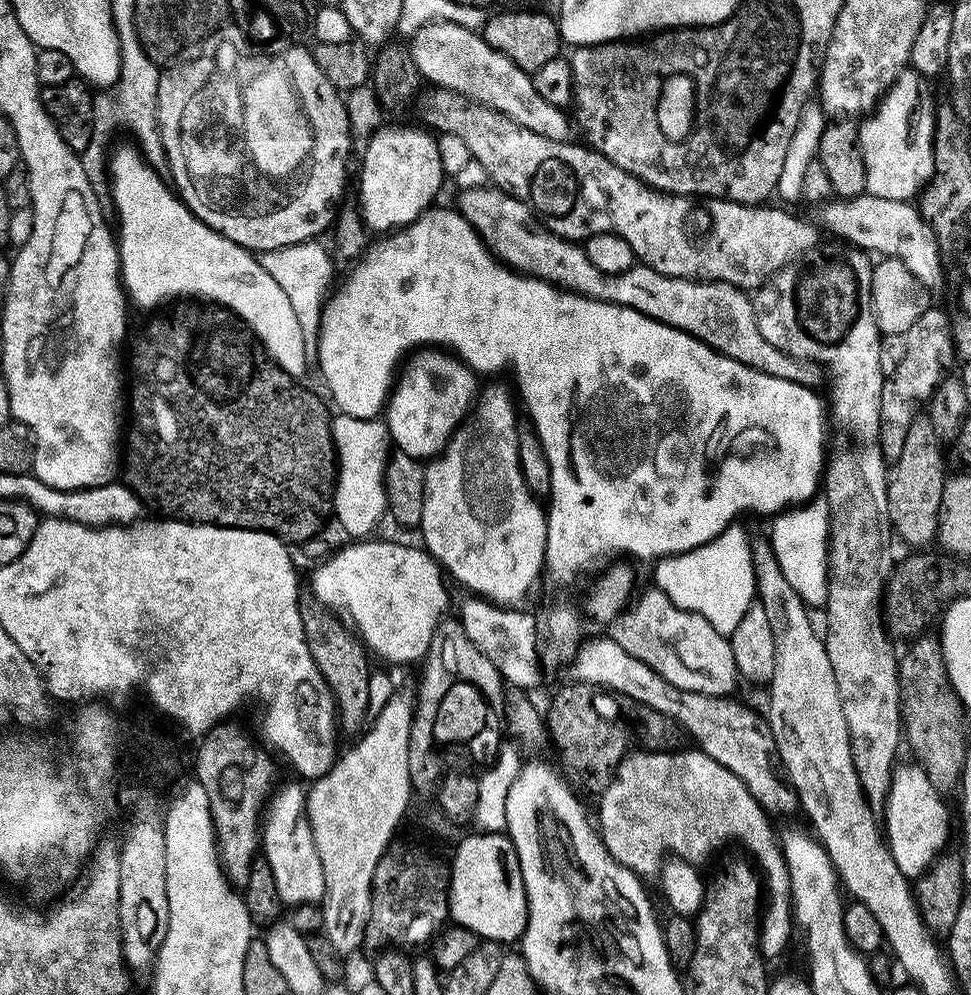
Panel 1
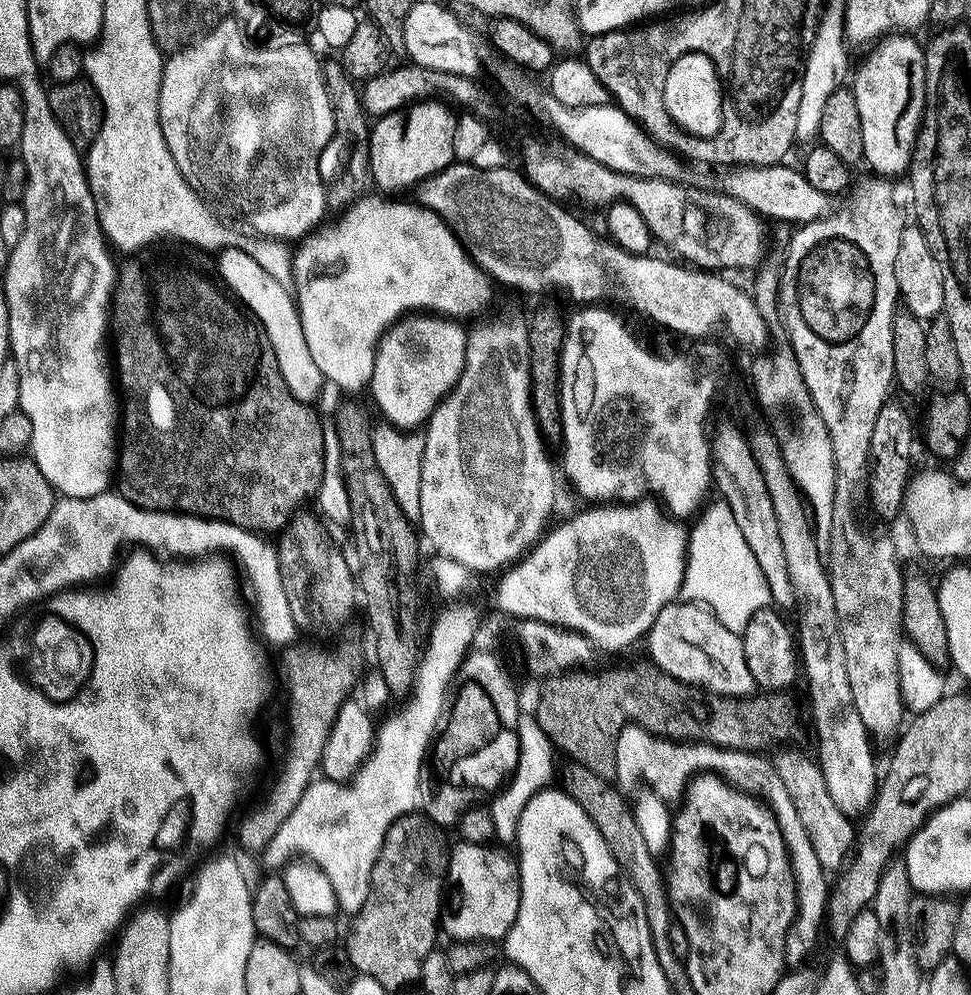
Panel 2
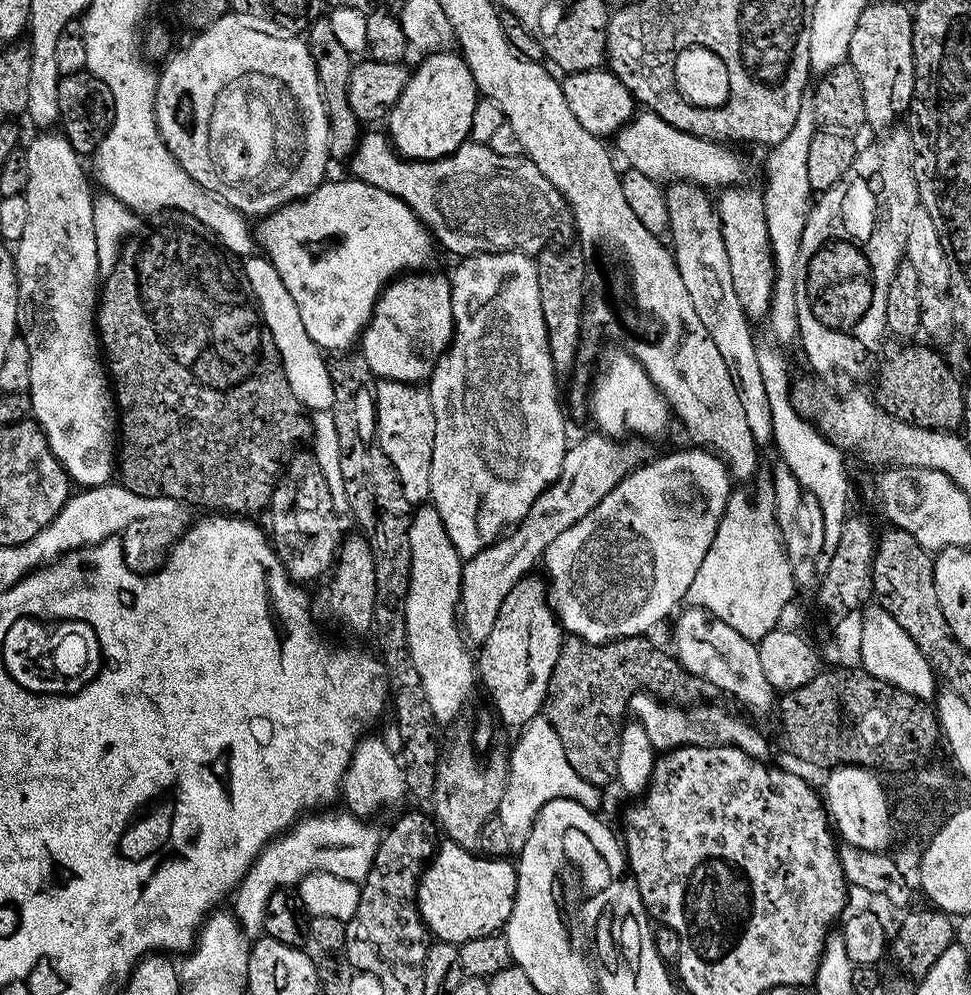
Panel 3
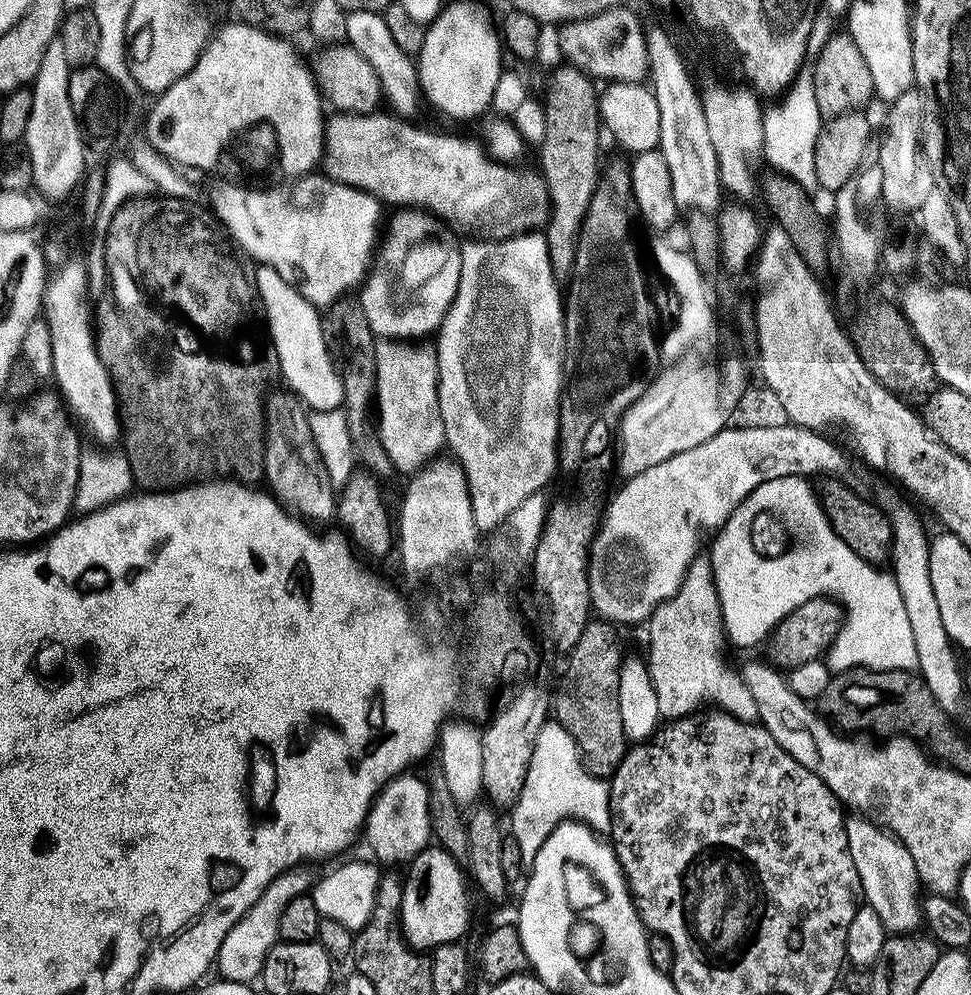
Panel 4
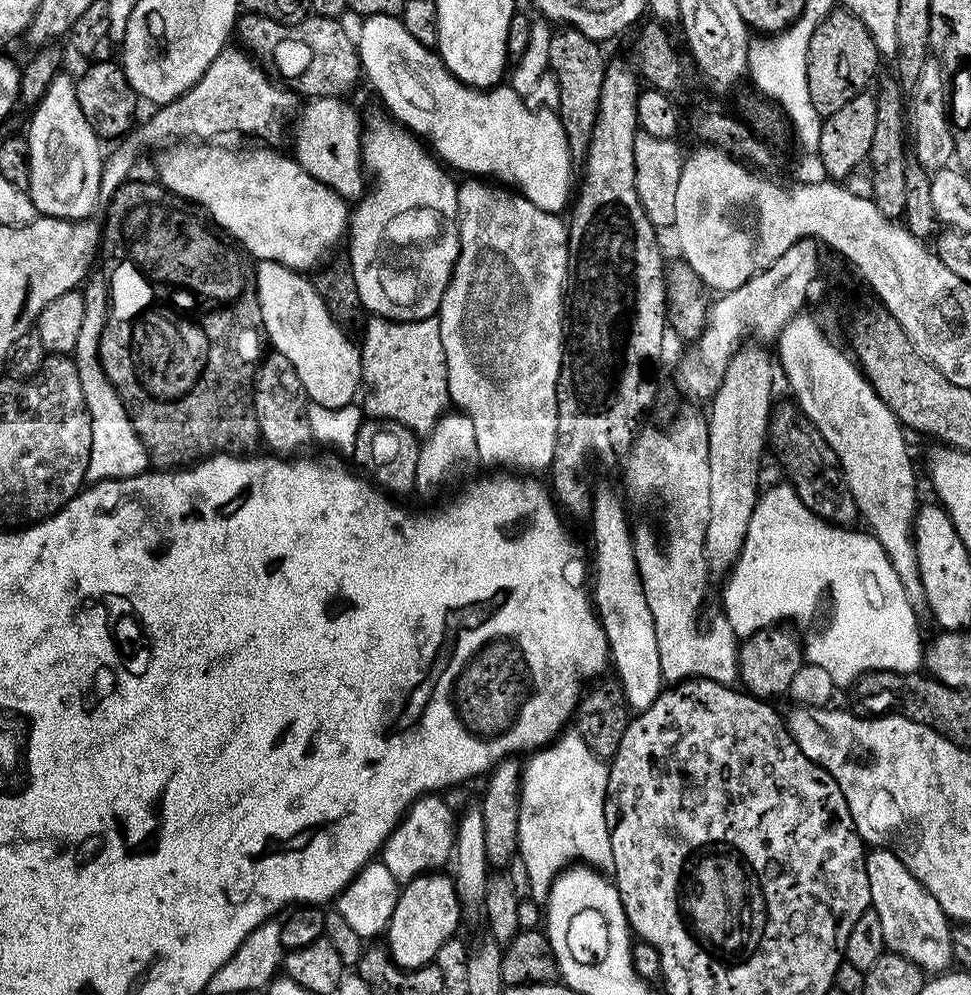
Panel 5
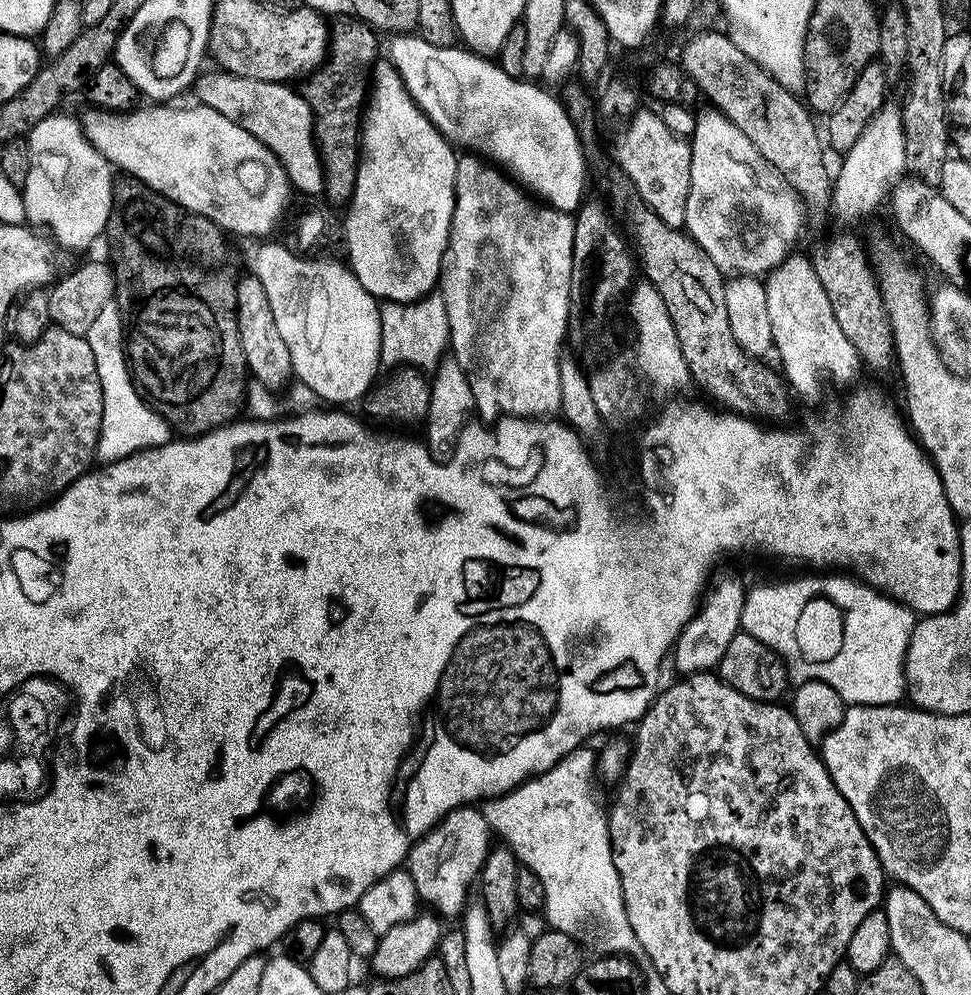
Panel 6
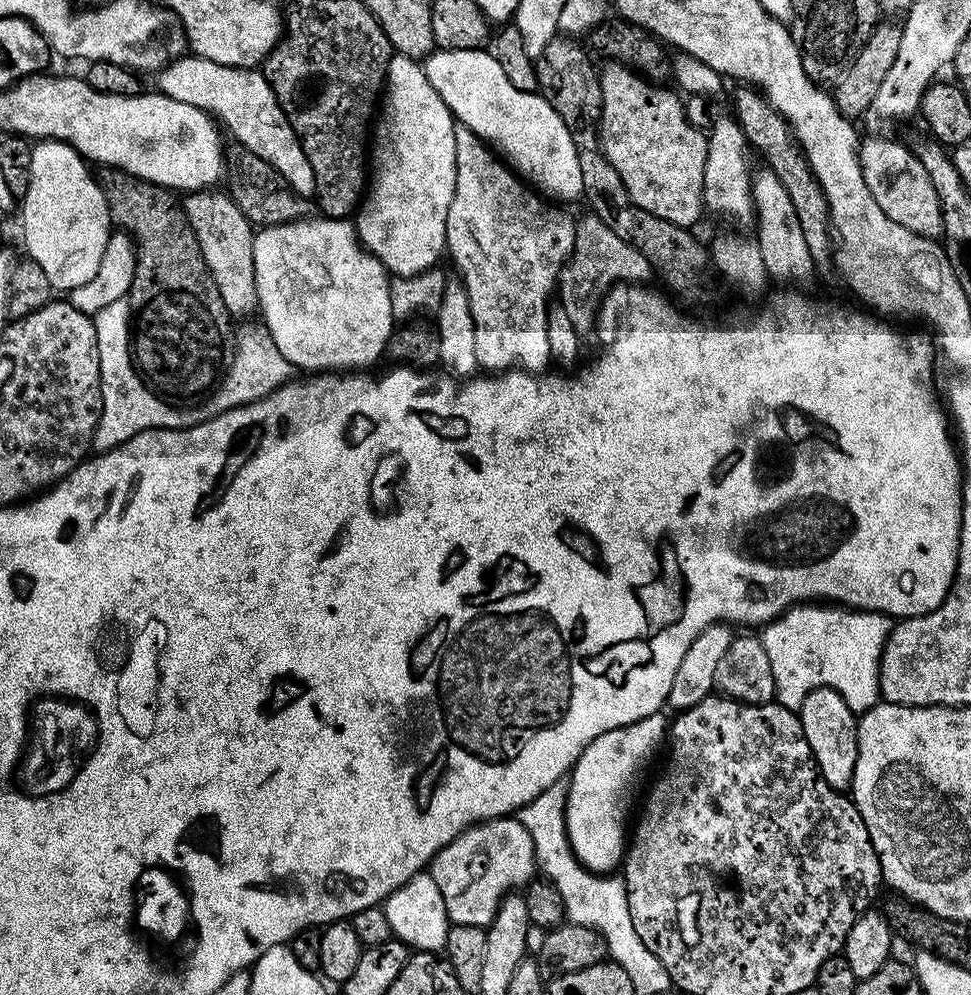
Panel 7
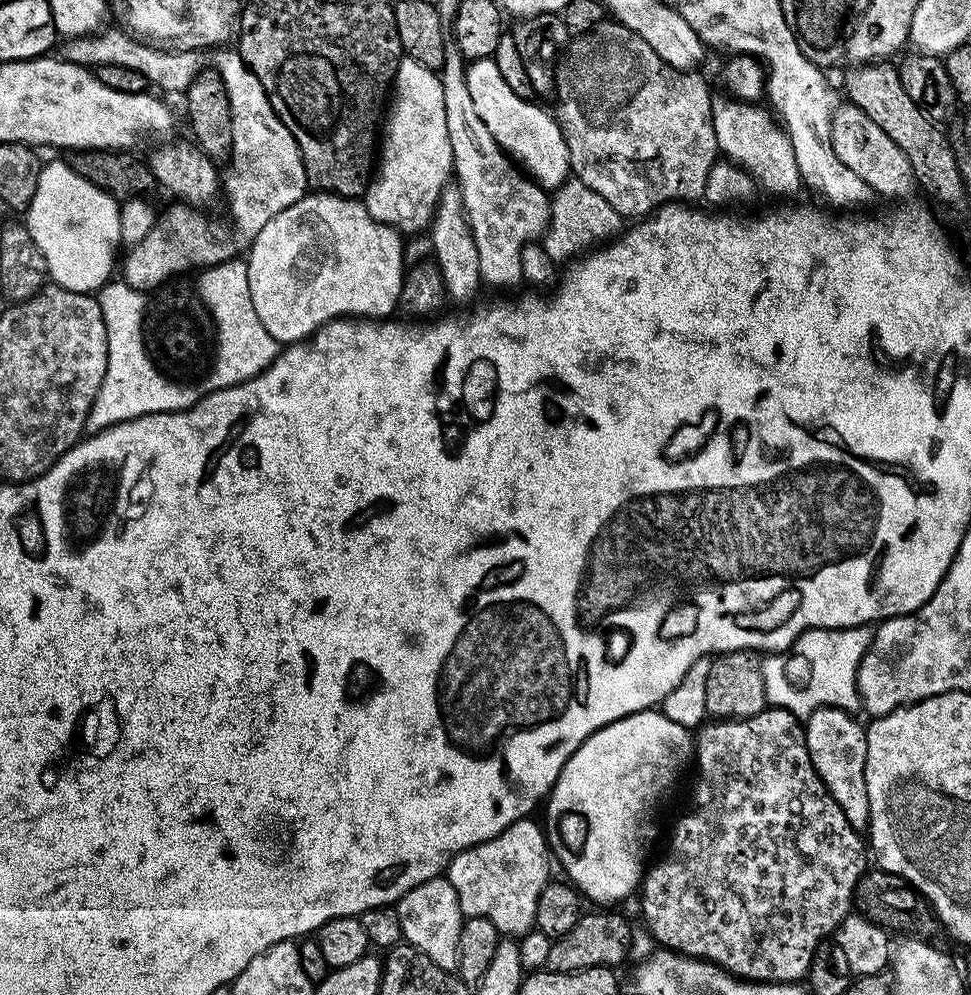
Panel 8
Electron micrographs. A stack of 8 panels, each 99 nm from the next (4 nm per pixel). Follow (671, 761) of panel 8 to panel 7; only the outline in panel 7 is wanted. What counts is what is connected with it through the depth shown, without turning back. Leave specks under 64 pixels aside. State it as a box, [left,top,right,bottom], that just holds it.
[566,716,666,874]

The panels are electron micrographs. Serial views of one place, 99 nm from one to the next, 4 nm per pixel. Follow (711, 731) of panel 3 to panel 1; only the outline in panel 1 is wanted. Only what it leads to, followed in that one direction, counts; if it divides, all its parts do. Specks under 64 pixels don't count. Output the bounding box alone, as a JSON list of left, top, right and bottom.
[598,751,794,962]

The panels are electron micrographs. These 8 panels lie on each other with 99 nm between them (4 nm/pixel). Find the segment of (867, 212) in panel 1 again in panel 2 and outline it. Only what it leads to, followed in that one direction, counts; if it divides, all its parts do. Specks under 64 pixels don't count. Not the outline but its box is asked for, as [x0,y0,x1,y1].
[718,163,833,226]

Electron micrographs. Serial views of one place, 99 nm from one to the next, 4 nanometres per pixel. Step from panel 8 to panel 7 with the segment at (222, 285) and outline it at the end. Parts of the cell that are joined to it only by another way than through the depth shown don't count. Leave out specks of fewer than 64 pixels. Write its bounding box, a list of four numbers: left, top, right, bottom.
[92,299,294,453]

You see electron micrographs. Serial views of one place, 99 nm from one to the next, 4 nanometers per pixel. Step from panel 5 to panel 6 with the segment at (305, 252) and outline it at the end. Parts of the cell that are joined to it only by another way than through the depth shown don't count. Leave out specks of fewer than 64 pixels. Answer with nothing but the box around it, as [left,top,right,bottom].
[82,102,294,238]

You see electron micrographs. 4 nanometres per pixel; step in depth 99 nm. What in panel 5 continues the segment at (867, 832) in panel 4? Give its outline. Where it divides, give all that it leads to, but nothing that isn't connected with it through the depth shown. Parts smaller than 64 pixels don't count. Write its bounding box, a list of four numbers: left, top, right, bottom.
[866,848,953,974]

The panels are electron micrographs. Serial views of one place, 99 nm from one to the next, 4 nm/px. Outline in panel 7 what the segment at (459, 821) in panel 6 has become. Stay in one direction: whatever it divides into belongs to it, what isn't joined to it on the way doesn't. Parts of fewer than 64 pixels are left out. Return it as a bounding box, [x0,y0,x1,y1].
[430,818,537,929]

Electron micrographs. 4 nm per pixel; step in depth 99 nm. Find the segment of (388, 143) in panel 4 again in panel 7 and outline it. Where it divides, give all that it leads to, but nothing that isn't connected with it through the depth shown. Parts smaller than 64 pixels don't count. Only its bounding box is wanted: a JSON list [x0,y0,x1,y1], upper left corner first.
[157,54,316,197]

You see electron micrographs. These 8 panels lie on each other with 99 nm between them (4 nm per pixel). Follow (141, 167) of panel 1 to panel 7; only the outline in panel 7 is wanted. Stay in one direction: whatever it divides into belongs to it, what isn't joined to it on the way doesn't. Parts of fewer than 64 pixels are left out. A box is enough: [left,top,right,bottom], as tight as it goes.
[254,214,394,370]

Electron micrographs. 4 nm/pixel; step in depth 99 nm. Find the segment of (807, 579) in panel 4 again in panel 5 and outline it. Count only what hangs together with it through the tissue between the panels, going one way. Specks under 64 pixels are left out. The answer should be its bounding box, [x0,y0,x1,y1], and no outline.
[723,483,924,688]

